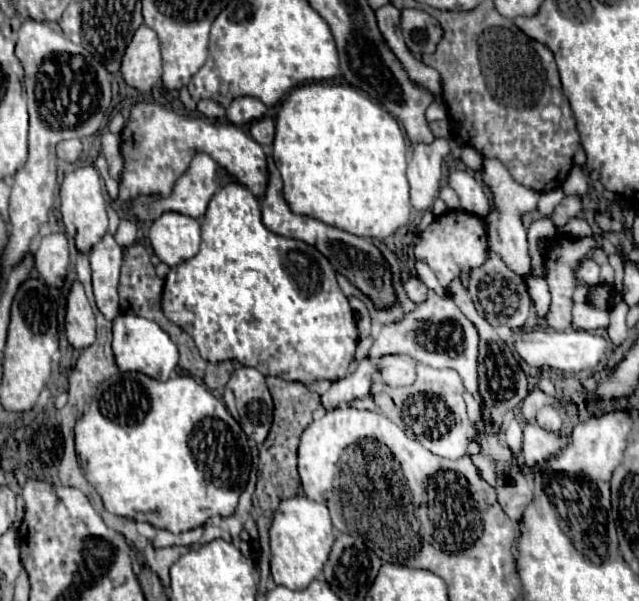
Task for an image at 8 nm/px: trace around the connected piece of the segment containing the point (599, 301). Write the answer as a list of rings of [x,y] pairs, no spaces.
[[[597,284],[593,292],[589,294],[589,304],[595,306],[597,310],[611,310],[613,308],[613,296],[615,288],[609,284]]]

